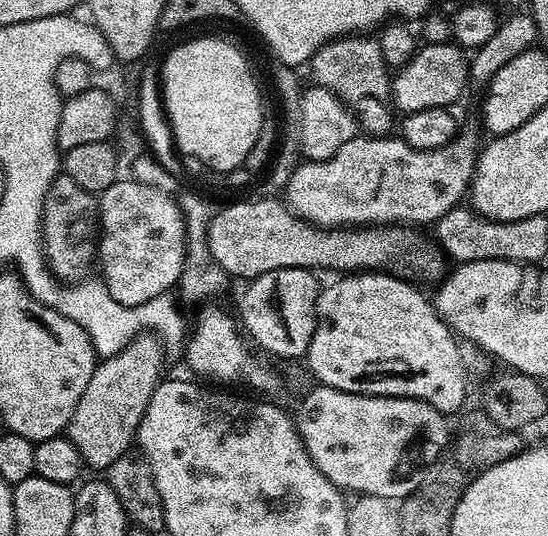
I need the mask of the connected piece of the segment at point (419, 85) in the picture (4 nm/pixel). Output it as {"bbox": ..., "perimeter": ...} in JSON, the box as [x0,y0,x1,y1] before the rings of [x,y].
{"bbox":[391,42,469,116],"perimeter":[[[451,42],[426,43],[416,49],[402,69],[394,71],[391,79],[391,100],[394,109],[403,116],[421,112],[425,108],[451,108],[462,96],[466,86],[469,86],[468,55]]]}

